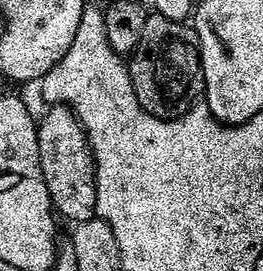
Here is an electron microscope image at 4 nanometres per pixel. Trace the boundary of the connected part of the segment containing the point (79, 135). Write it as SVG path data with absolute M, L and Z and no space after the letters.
M50 106L45 109L46 117L37 121L38 145L40 146L40 170L44 174L44 182L48 186L48 194L54 203L55 213L63 221L77 222L92 220L96 216L96 174L94 173L94 153L90 150L90 143L86 131L82 128L74 111L65 106Z

